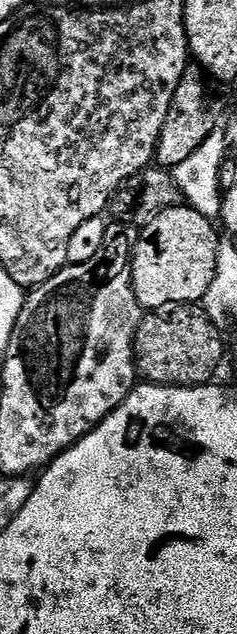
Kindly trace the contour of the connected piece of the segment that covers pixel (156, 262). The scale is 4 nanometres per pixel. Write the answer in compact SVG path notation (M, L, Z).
M183 203L158 214L149 225L143 226L140 242L134 245L132 259L132 286L141 310L160 311L165 307L188 307L203 302L210 283L216 274L216 256L220 241L209 218L204 217L190 204Z

